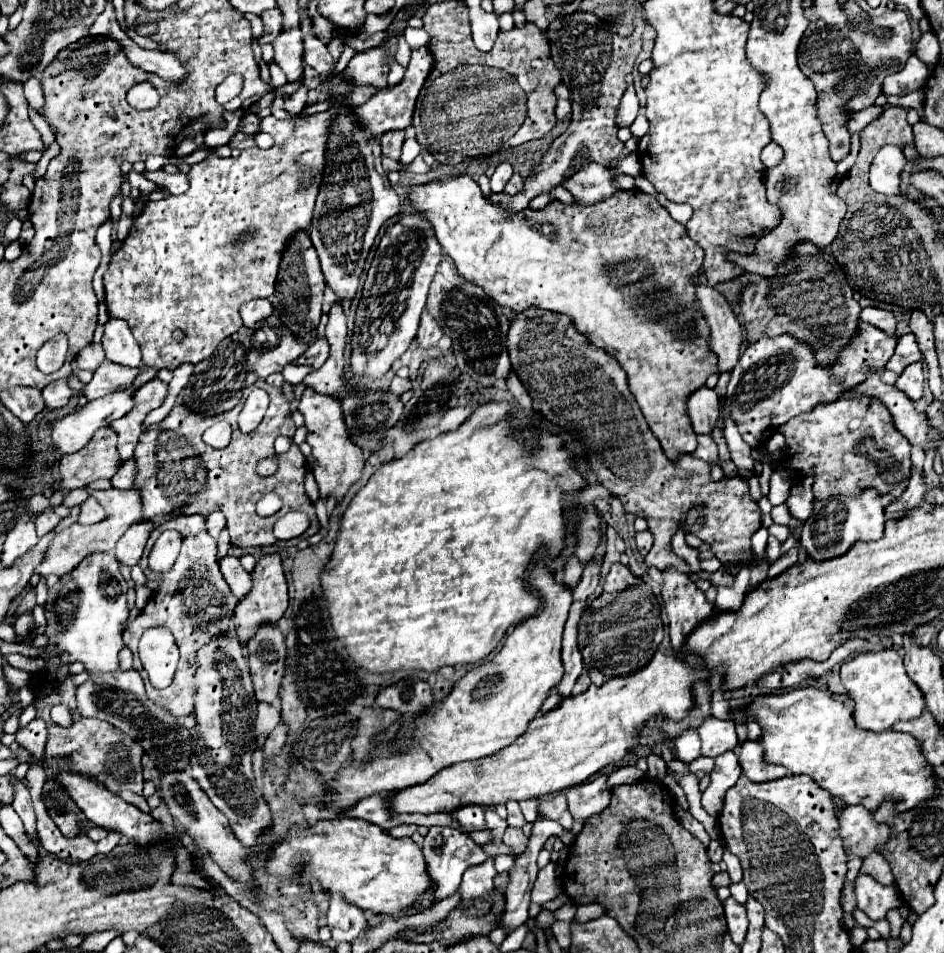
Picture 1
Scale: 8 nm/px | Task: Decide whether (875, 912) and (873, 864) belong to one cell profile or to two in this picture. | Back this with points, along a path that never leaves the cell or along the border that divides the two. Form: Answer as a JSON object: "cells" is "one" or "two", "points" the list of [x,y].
{"cells":"two","points":[[860,874],[870,875],[870,877],[873,877],[876,881],[878,881],[878,883],[881,883],[885,886],[895,884]]}

